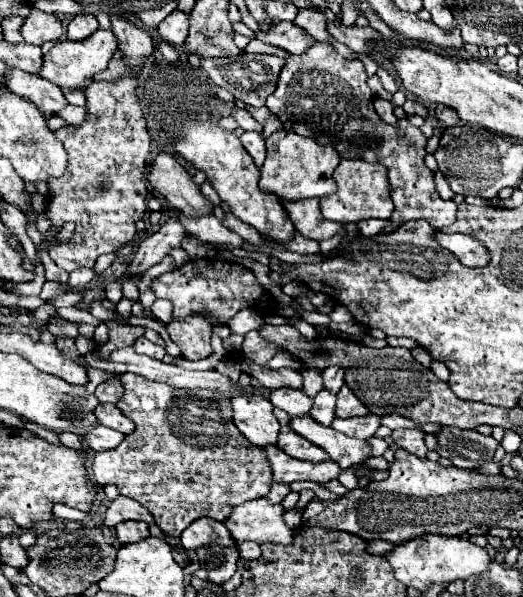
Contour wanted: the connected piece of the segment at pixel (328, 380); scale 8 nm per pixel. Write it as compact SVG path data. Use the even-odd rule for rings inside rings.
M331 366L331 368L327 368L327 370L323 372L323 386L325 386L327 390L331 390L333 394L337 394L339 388L341 388L343 384L345 384L343 368L335 368L335 366Z

